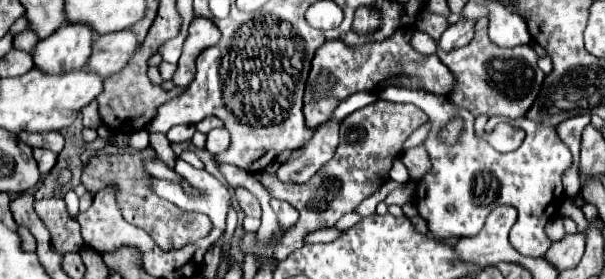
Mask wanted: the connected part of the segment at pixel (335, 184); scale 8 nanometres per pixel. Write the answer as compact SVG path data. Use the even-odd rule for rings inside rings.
M377 99L375 103L357 109L343 119L341 141L335 151L335 157L327 161L307 183L285 185L265 171L255 173L255 179L263 187L267 187L267 191L275 199L285 199L287 203L293 203L293 207L299 211L297 225L285 233L285 237L275 247L273 257L277 261L285 259L293 249L305 243L303 237L309 231L333 227L339 221L339 217L351 213L363 199L371 197L385 181L389 181L389 169L393 165L393 159L403 151L405 139L425 121L427 115L415 105L401 105Z

